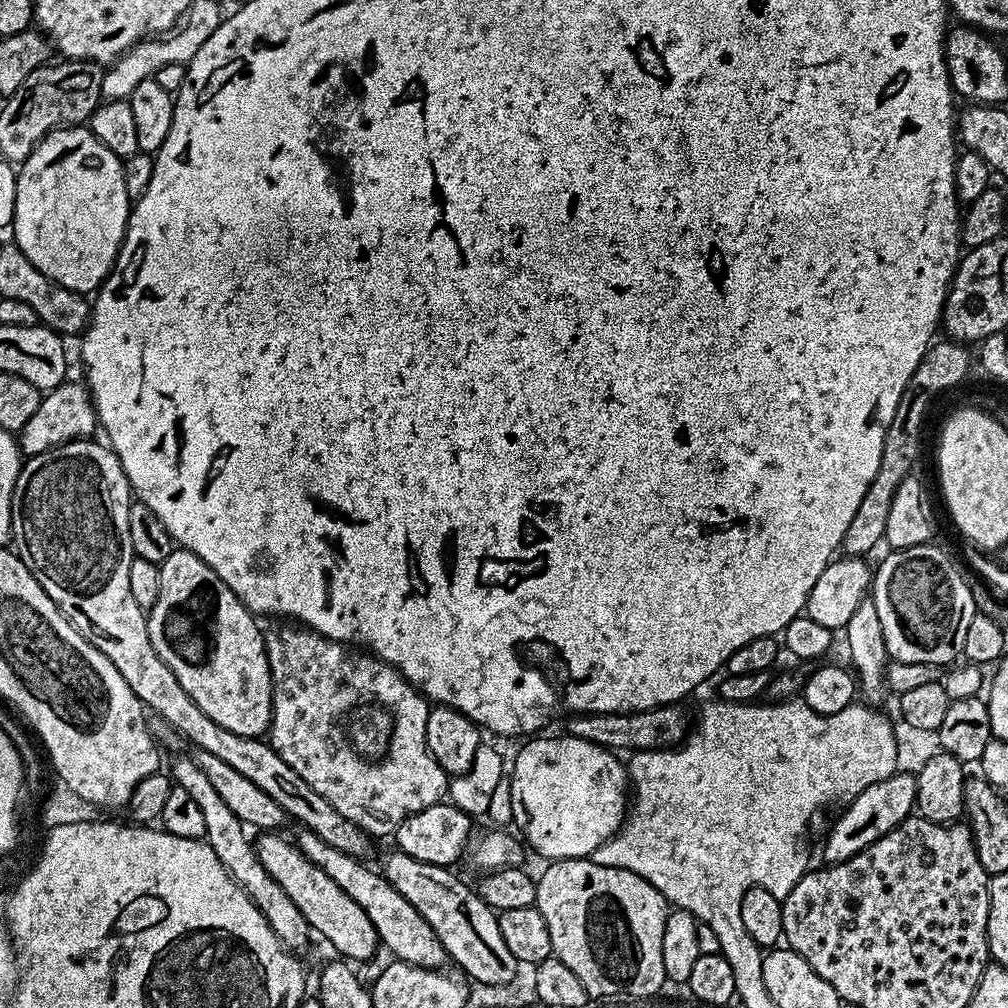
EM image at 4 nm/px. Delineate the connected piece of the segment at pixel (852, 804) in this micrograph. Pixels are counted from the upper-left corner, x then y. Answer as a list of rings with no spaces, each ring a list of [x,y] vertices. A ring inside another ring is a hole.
[[[904,770],[897,771],[896,775],[878,782],[874,786],[866,786],[862,794],[847,801],[844,813],[836,820],[828,841],[824,844],[824,856],[829,865],[841,864],[866,850],[874,842],[878,842],[890,830],[913,815],[916,807],[915,775],[907,776]],[[848,808],[848,809],[847,809]]]

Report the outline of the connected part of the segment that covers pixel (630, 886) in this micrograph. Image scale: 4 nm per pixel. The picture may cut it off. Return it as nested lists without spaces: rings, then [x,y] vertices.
[[[581,858],[579,860],[554,860],[547,866],[549,868],[546,869],[544,873],[539,873],[536,881],[536,903],[534,907],[542,914],[542,918],[546,918],[546,930],[550,930],[552,956],[555,957],[555,959],[561,960],[566,966],[570,966],[570,970],[574,970],[574,974],[578,974],[578,982],[582,982],[582,986],[586,986],[589,997],[655,997],[657,993],[659,993],[656,991],[658,991],[663,984],[666,984],[664,967],[662,966],[662,934],[666,930],[666,918],[670,911],[670,905],[668,901],[664,899],[663,894],[654,886],[650,886],[650,882],[646,882],[646,878],[642,878],[630,870],[602,866],[601,864],[597,864],[595,859],[592,858]]]

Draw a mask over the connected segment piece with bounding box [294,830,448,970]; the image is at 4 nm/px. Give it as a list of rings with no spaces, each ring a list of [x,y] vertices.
[[[300,830],[294,836],[294,843],[307,860],[330,874],[330,878],[334,878],[334,882],[338,882],[338,886],[346,890],[346,894],[350,894],[350,898],[354,898],[362,910],[366,910],[370,922],[374,922],[381,945],[385,949],[388,947],[395,959],[419,968],[440,970],[445,967],[448,955],[442,942],[438,942],[438,934],[434,934],[430,922],[426,922],[426,918],[422,918],[422,914],[418,914],[418,910],[414,910],[414,906],[410,906],[410,902],[406,902],[406,898],[402,898],[402,894],[398,894],[398,890],[394,890],[392,883],[377,869],[375,872],[367,868],[367,863],[342,854],[342,850],[334,850],[334,846],[326,846],[318,834],[307,830]]]

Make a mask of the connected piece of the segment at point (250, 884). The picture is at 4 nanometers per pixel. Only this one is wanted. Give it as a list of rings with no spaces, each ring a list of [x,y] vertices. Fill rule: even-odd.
[[[189,755],[174,761],[170,776],[175,787],[187,790],[190,793],[190,798],[194,798],[194,802],[198,802],[198,806],[202,810],[202,818],[206,822],[204,840],[212,847],[214,854],[218,854],[218,862],[222,862],[222,866],[226,866],[228,873],[236,879],[236,883],[254,902],[254,906],[258,906],[258,910],[266,918],[270,930],[274,930],[280,943],[292,952],[299,952],[298,950],[306,947],[310,929],[302,912],[298,910],[294,902],[290,902],[290,894],[286,894],[286,890],[282,890],[282,886],[278,886],[278,882],[274,882],[274,878],[270,878],[270,874],[266,872],[262,862],[256,856],[253,841],[251,839],[248,841],[247,834],[249,835],[249,833],[246,831],[246,825],[237,816],[230,814],[226,802],[222,802],[222,798],[218,798],[218,790],[214,790],[214,786],[210,786],[210,778],[206,778],[206,774],[202,774],[195,759]]]

